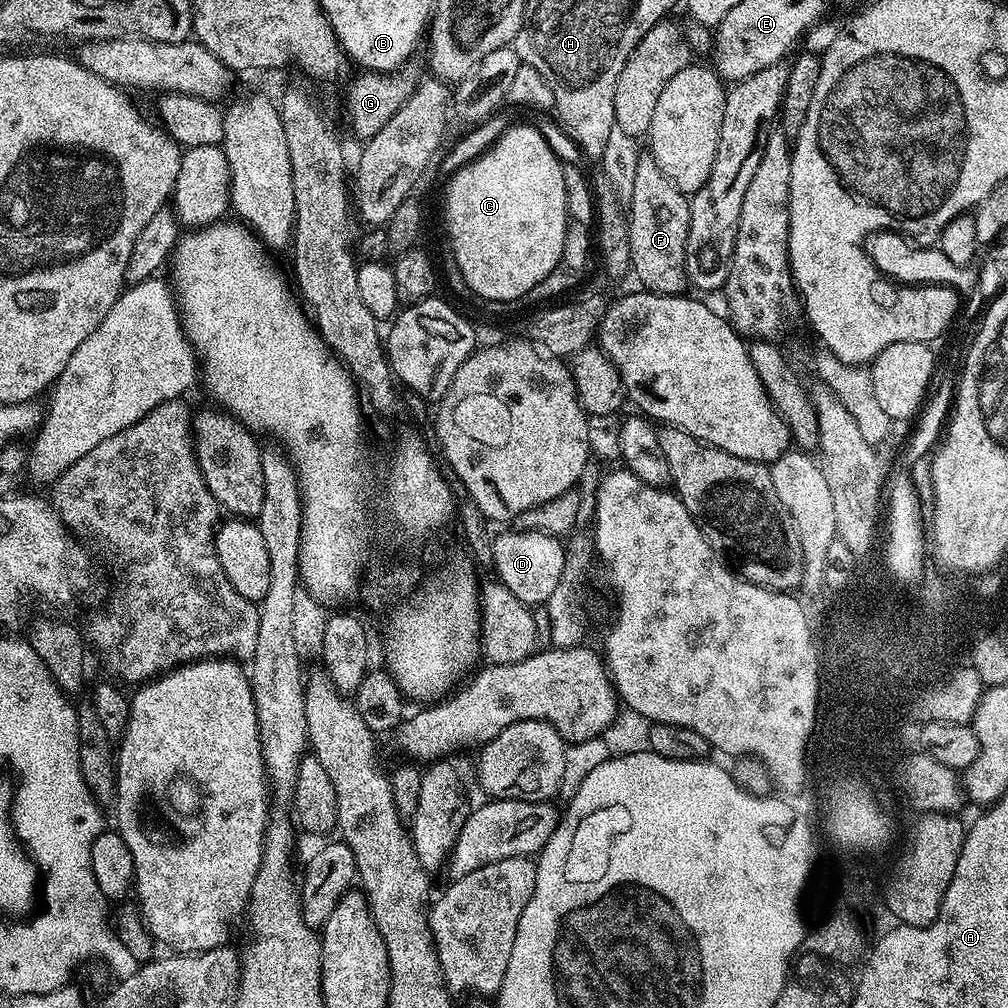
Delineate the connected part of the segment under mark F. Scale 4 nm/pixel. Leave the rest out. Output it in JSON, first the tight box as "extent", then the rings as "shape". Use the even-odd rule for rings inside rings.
{"extent":[626,152,690,296],"shape":[[[642,152],[638,174],[634,174],[634,191],[626,202],[628,237],[630,238],[631,271],[650,292],[679,296],[685,291],[688,276],[684,272],[686,238],[690,230],[690,200],[662,174],[650,152]]]}

